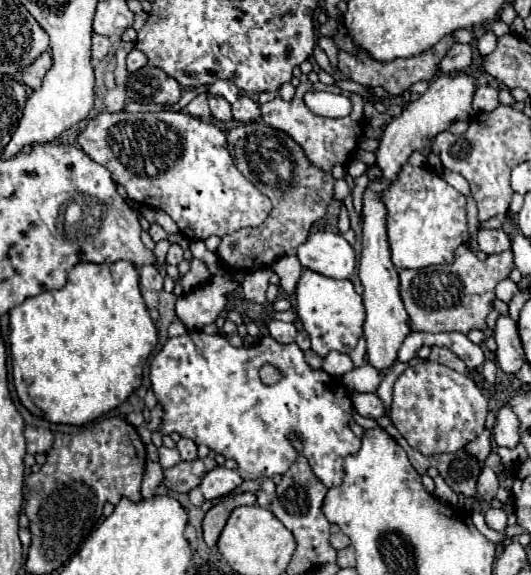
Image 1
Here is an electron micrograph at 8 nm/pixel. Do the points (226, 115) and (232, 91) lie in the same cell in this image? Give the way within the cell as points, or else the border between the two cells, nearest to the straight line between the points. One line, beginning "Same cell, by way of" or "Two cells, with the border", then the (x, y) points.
Two cells, with the border (209, 95), (224, 96), (228, 100), (228, 103), (231, 104)

